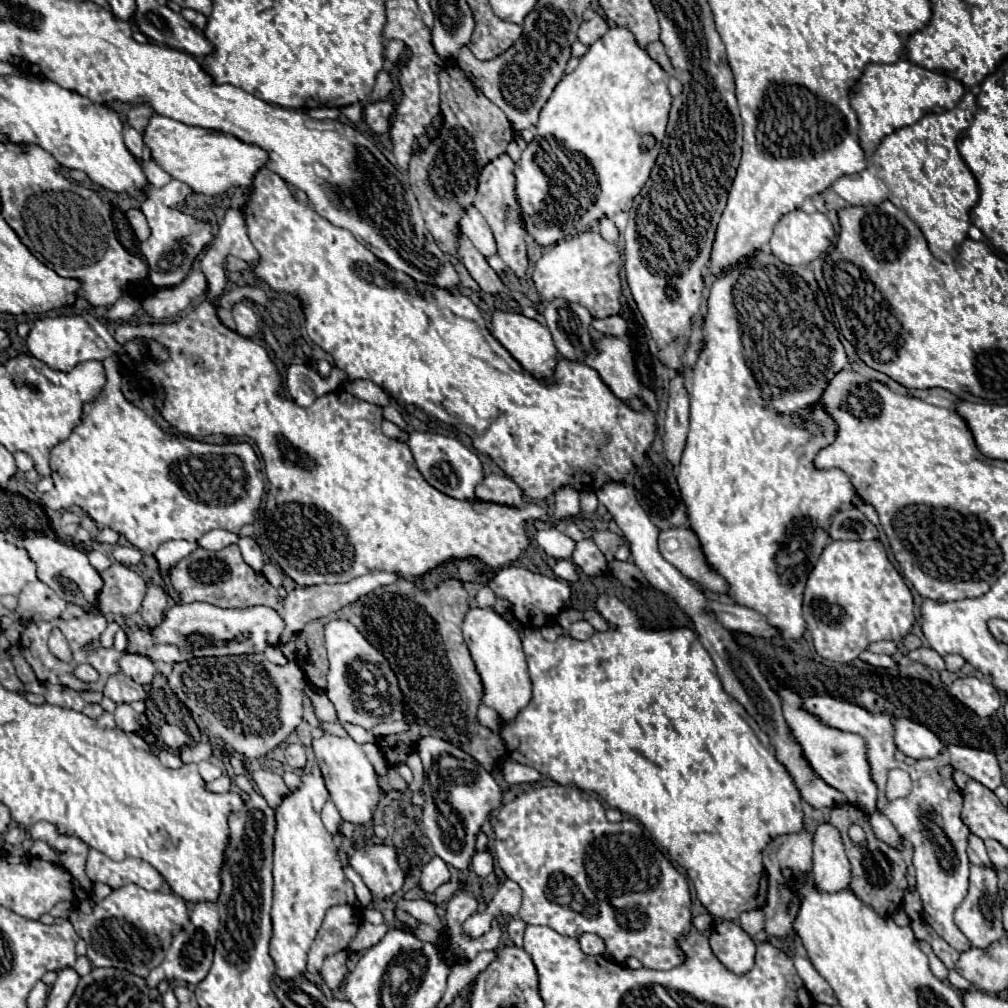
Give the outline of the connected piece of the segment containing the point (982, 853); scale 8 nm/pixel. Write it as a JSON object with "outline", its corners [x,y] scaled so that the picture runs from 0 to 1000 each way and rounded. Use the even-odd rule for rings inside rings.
{"outline":[[[962,829],[962,837],[960,837],[960,849],[962,849],[962,855],[966,859],[980,859],[982,853],[980,853],[980,847],[978,847],[978,841],[976,841],[976,835],[970,831],[970,829]]]}

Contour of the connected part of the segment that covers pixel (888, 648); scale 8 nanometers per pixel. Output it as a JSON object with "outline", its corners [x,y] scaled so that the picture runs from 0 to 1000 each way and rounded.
{"outline":[[[865,637],[861,641],[863,647],[871,647],[871,649],[889,649],[891,647],[891,639],[889,637]]]}

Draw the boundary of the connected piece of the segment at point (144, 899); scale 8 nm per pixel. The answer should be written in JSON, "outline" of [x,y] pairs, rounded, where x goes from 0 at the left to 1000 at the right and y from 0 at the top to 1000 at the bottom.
{"outline":[[[125,877],[97,895],[87,913],[91,915],[77,915],[79,923],[75,925],[87,937],[85,950],[91,958],[111,958],[145,970],[165,948],[173,923],[181,921],[181,915],[187,913],[187,901],[175,887],[147,885],[135,877]]]}

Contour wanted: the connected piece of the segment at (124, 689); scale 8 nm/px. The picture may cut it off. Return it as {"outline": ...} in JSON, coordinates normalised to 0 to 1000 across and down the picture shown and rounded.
{"outline":[[[117,667],[117,669],[111,669],[103,681],[103,690],[111,692],[115,698],[129,698],[133,694],[143,694],[145,692],[145,687],[139,679],[135,679],[131,673],[127,673],[125,669]]]}

